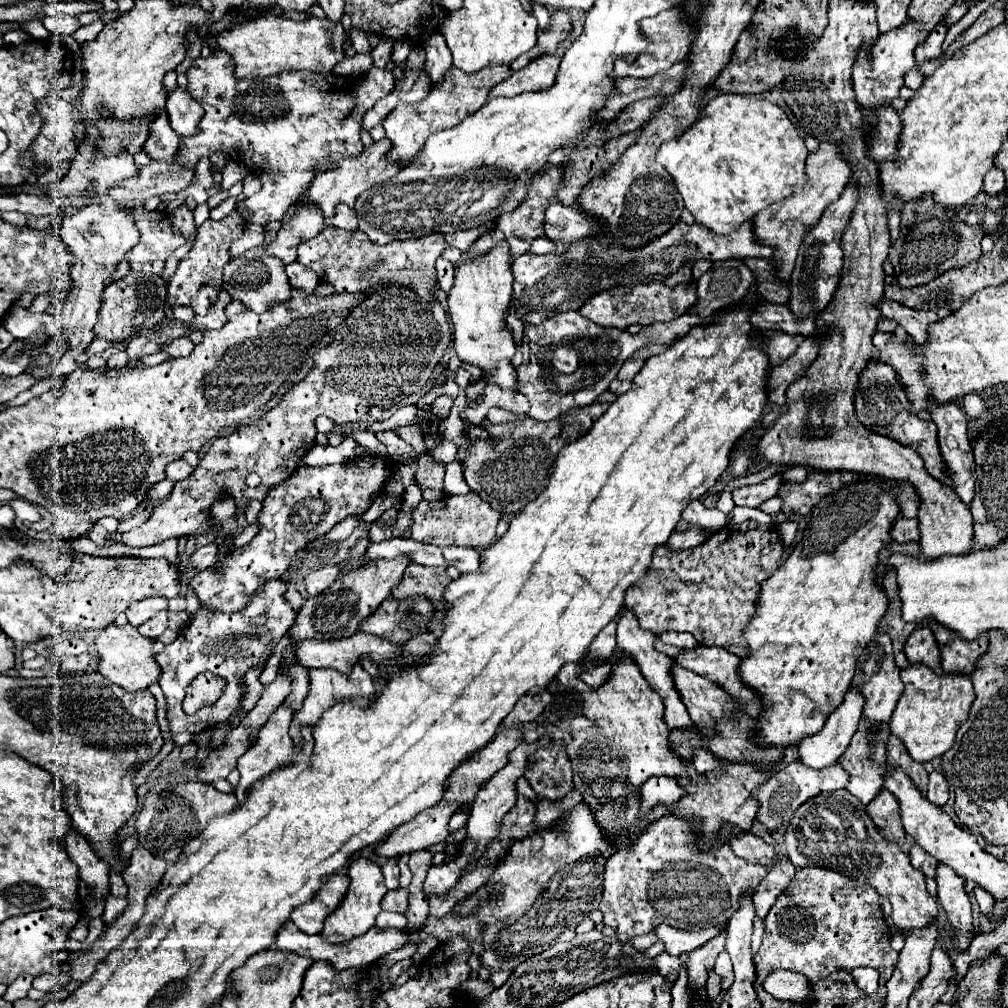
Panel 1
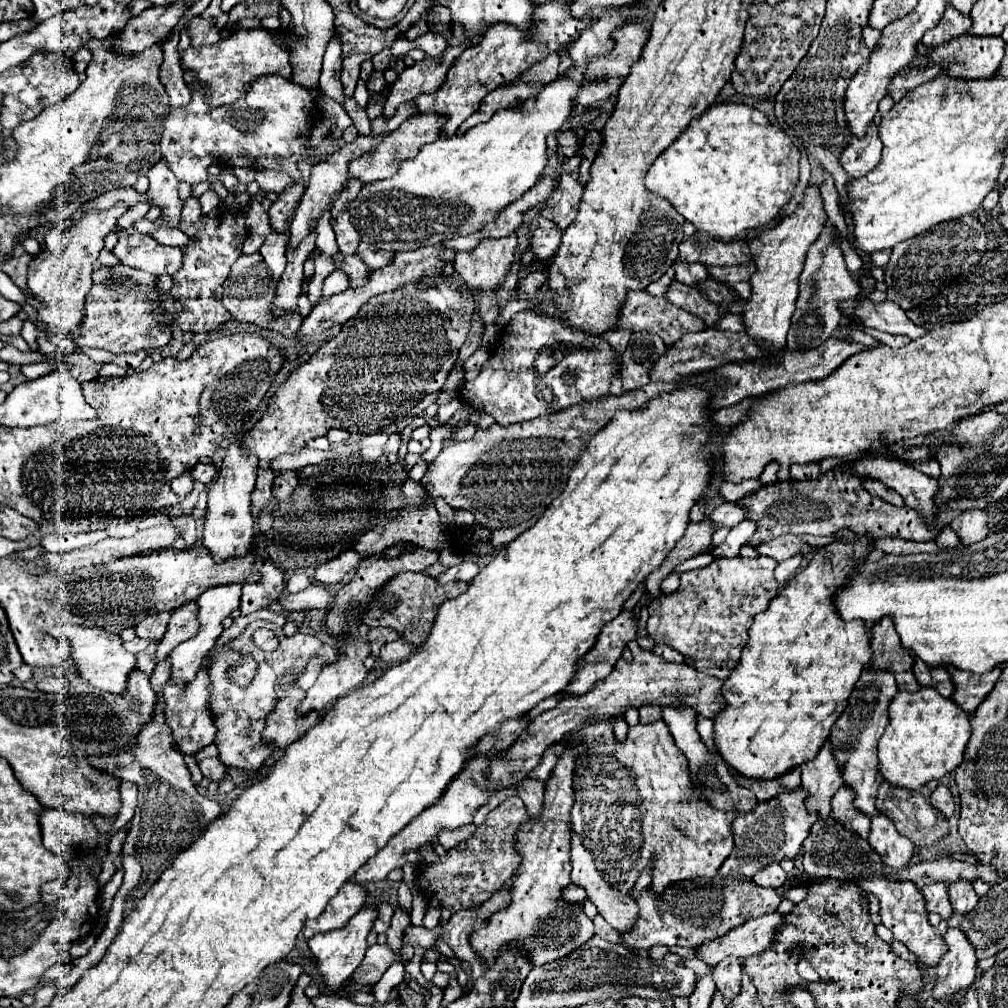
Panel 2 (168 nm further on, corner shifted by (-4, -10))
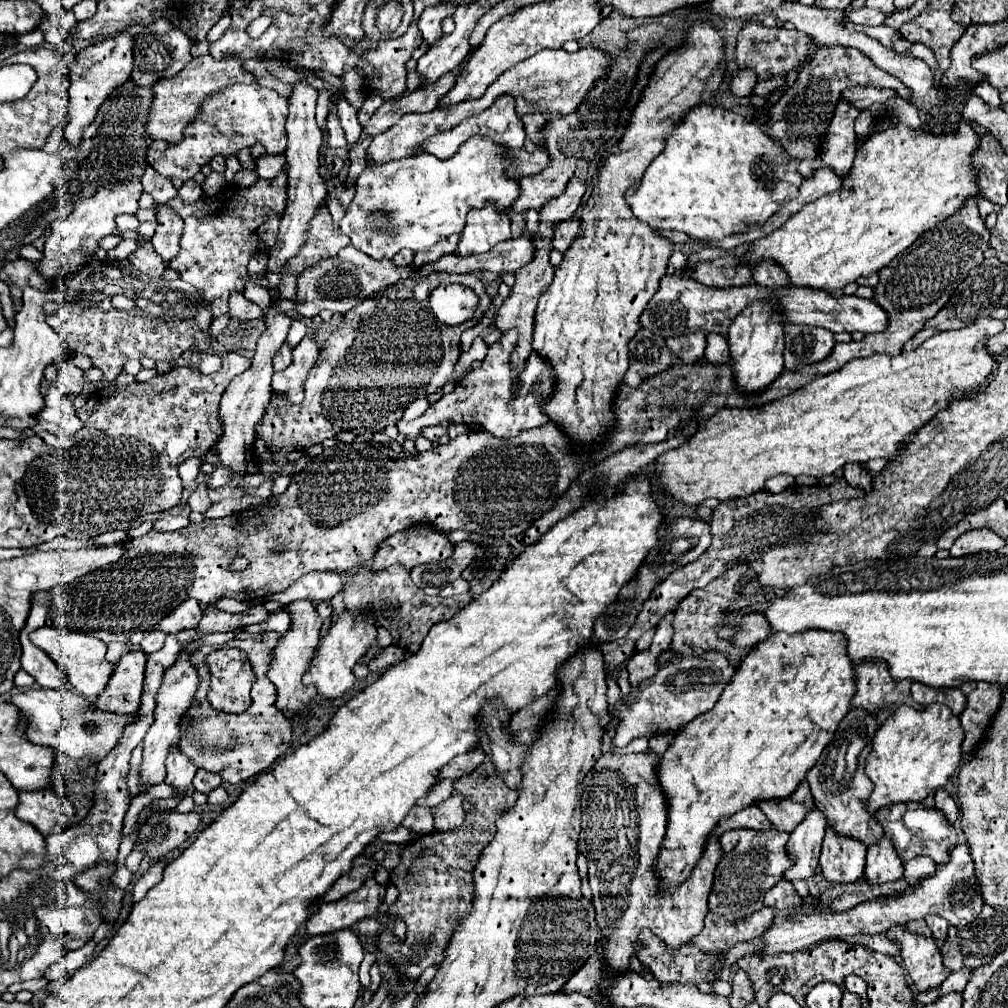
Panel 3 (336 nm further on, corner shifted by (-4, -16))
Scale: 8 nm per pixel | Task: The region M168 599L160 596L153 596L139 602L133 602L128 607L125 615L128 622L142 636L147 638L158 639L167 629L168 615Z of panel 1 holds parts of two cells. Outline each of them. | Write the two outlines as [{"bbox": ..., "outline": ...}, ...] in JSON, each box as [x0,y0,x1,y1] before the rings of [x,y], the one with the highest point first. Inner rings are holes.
[{"bbox":[125,596,168,628],"outline":[[[153,596],[139,602],[133,602],[128,607],[125,615],[128,617],[128,622],[134,628],[138,628],[155,617],[157,612],[161,612],[168,608],[168,599],[160,596]]]},{"bbox":[137,609,169,639],"outline":[[[167,609],[157,612],[155,617],[150,618],[148,622],[137,628],[138,632],[147,638],[158,639],[167,629],[168,615],[169,610]]]}]

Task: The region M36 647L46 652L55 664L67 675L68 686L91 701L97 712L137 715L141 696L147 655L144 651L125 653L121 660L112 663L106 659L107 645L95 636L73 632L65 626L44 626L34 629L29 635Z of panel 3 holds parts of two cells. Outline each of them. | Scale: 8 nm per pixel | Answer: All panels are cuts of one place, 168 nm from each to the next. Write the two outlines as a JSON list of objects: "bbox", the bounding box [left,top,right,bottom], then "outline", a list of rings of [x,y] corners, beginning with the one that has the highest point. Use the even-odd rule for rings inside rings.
[{"bbox":[29,626,116,699],"outline":[[[44,626],[34,629],[29,635],[36,647],[46,652],[55,664],[67,675],[68,686],[81,694],[85,699],[96,699],[104,690],[107,682],[114,674],[116,663],[106,659],[107,645],[95,636],[88,636],[81,632],[73,632],[65,626]]]},{"bbox":[90,651,146,716],"outline":[[[144,651],[125,653],[121,660],[117,660],[106,690],[96,699],[90,700],[93,709],[97,709],[97,712],[136,716],[143,694],[146,661]]]}]

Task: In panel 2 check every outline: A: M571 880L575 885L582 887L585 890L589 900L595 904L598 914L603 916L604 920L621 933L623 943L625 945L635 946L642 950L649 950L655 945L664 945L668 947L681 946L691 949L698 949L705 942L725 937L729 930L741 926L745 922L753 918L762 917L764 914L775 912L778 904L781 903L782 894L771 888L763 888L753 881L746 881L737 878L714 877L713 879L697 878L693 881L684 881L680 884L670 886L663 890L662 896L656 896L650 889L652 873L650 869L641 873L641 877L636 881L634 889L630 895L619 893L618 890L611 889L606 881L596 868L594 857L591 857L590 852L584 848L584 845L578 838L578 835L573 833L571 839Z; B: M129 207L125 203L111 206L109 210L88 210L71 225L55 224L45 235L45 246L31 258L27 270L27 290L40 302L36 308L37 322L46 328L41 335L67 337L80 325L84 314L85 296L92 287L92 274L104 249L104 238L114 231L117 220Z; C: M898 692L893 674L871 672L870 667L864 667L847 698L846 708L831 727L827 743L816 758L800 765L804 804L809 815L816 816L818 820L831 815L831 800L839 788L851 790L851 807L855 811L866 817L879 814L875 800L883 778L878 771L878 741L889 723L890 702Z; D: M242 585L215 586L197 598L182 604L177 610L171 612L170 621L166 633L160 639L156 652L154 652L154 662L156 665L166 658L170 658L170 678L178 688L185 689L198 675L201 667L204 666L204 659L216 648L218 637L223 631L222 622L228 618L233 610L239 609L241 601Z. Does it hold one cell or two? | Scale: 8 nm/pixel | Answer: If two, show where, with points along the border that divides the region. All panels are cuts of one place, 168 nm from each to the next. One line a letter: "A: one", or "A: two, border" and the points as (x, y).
A: two, border (629, 896), (636, 902), (638, 914), (635, 927), (631, 931), (621, 933)
B: one
C: two, border (827, 743), (834, 762), (838, 767), (838, 774), (842, 780), (843, 787)
D: two, border (197, 601), (197, 630), (193, 635), (181, 641), (168, 654), (169, 657)

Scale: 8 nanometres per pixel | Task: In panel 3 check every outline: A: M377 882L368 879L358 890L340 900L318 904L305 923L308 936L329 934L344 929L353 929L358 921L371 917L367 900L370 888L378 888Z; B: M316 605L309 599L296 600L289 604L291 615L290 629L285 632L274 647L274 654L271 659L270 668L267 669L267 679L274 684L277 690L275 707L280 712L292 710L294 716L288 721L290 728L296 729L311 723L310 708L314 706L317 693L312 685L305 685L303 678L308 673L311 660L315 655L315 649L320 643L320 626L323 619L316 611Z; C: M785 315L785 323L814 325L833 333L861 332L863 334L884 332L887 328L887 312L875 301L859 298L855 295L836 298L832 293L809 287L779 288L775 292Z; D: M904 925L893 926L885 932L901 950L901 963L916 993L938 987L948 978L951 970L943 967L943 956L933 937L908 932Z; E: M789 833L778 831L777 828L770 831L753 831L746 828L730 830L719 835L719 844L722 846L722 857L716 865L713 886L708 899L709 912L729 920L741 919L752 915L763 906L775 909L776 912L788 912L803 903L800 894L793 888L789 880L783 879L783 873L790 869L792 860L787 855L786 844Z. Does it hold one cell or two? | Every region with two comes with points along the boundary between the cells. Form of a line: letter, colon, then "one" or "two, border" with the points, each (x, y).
A: one
B: one
C: one
D: one
E: two, border (781, 879), (763, 895), (762, 903), (764, 905)

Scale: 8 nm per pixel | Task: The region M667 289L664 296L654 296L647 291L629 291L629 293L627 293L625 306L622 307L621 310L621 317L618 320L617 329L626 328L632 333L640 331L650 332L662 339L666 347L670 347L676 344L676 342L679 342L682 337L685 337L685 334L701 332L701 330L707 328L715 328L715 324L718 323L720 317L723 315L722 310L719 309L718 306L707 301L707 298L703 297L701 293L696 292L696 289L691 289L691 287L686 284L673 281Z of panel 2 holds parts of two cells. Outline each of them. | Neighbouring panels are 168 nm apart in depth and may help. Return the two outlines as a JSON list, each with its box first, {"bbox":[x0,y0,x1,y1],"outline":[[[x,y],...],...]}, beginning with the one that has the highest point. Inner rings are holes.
[{"bbox":[665,281,723,328],"outline":[[[673,281],[665,293],[665,298],[669,302],[694,314],[705,322],[707,328],[715,328],[723,312],[718,306],[713,305],[701,293],[696,292],[696,289],[691,289],[686,284]]]},{"bbox":[617,291,707,347],"outline":[[[629,291],[625,306],[621,310],[621,317],[618,320],[617,329],[620,328],[626,328],[632,333],[650,332],[662,339],[666,347],[670,347],[685,337],[685,334],[701,332],[701,330],[707,329],[707,326],[702,318],[674,306],[665,298],[665,295],[654,296],[647,291]]]}]

